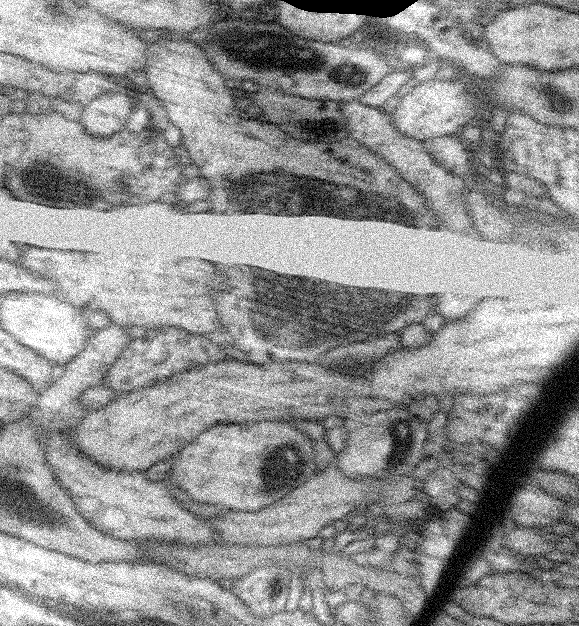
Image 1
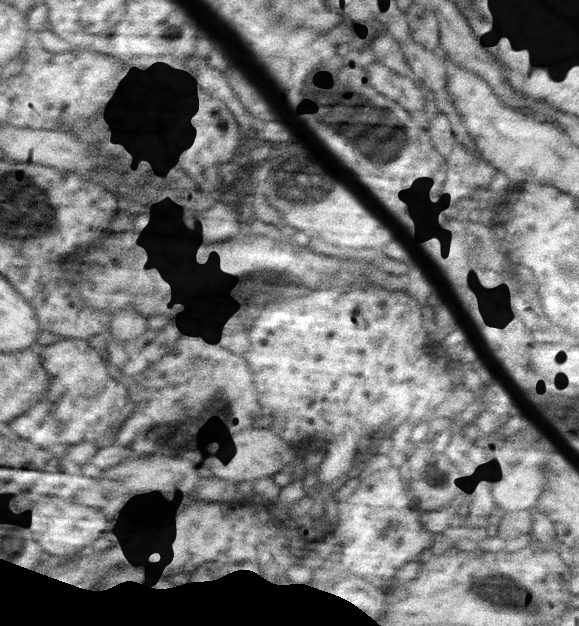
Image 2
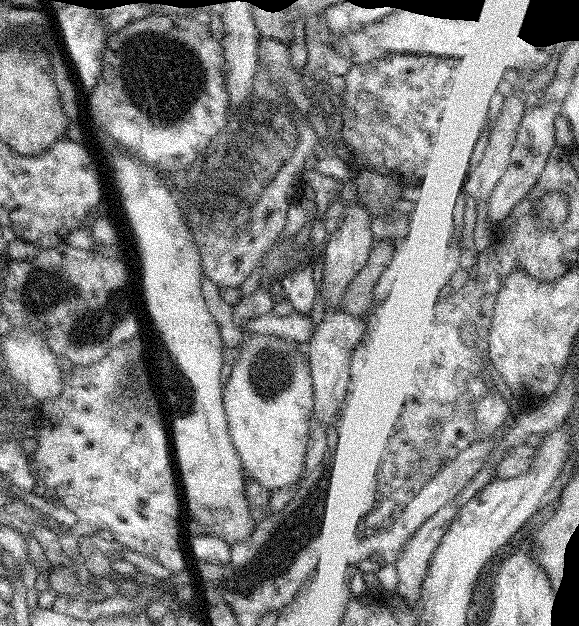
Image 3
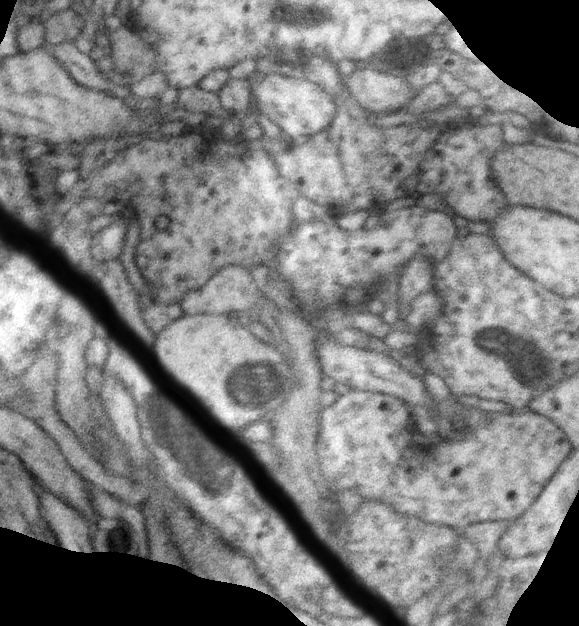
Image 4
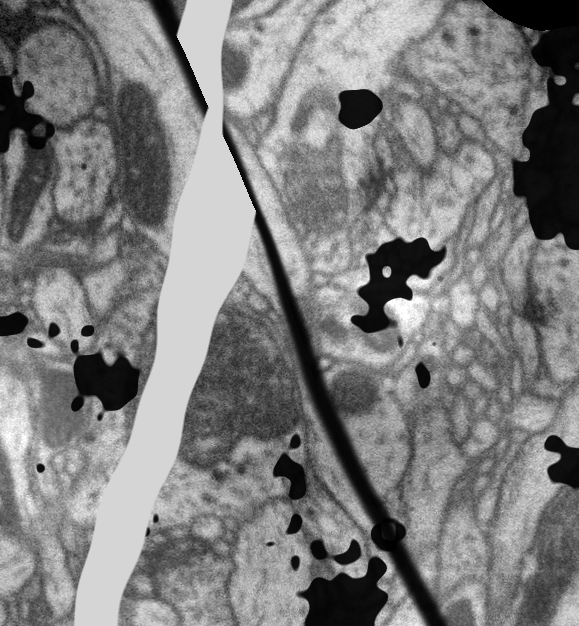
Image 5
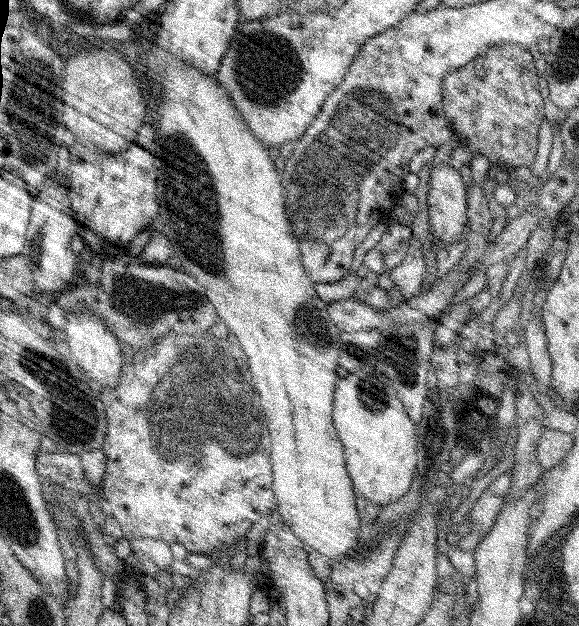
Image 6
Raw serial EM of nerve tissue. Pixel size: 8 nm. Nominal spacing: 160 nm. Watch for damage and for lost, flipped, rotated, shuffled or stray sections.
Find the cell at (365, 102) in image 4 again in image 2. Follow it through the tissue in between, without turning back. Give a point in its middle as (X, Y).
(158, 474)

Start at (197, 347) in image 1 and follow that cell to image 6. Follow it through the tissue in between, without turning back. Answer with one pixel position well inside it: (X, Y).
(285, 576)

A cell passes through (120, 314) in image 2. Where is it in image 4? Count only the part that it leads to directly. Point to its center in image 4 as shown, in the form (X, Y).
(416, 277)

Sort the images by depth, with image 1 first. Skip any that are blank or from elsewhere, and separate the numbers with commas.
1, 5, 6, 3, 2, 4

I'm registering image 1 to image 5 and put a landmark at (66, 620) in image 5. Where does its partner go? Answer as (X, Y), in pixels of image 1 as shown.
(94, 85)

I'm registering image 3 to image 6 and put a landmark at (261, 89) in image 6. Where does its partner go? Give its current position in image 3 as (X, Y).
(156, 90)

